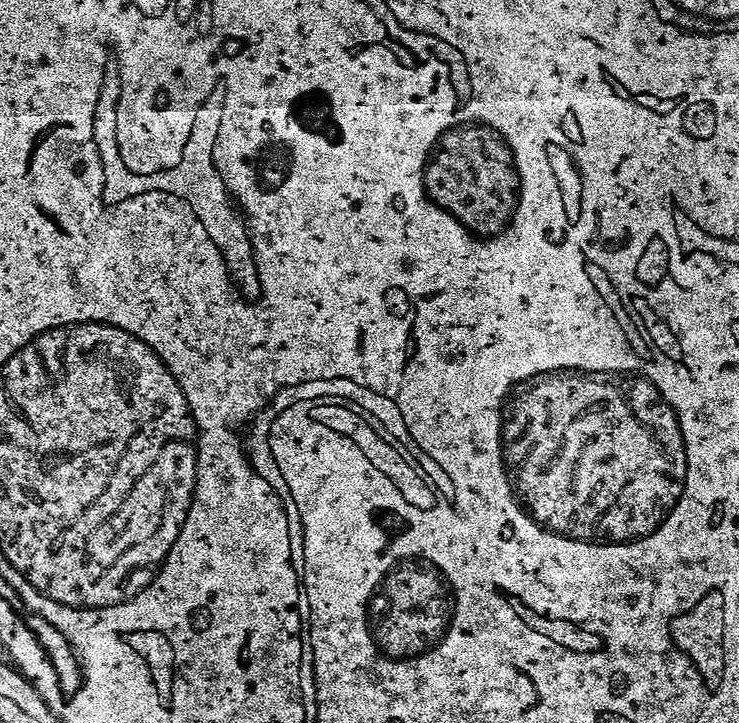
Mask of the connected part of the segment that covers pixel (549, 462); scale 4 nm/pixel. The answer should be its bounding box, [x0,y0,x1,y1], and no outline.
[504,374,688,530]

